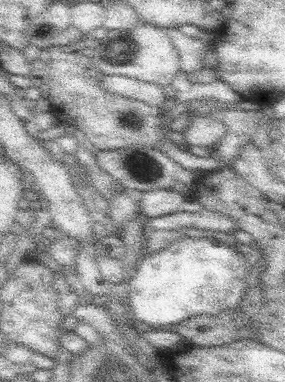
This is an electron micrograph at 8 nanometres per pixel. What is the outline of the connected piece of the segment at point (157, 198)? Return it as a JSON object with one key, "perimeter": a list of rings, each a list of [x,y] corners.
{"perimeter":[[[156,189],[143,193],[140,211],[148,219],[152,219],[182,211],[182,205],[186,201],[185,193],[177,193],[171,189]]]}

